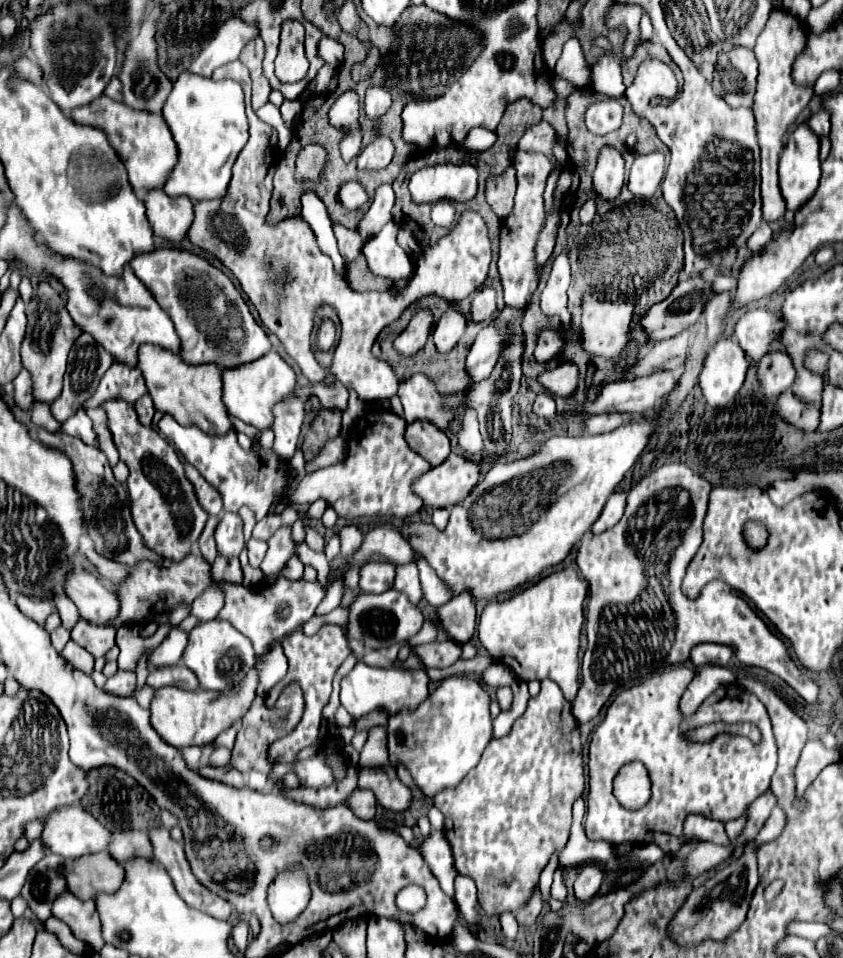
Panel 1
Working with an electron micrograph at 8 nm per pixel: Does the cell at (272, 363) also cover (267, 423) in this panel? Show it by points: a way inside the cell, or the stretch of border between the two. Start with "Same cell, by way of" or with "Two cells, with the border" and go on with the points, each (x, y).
Same cell, by way of (251, 394), (263, 420)

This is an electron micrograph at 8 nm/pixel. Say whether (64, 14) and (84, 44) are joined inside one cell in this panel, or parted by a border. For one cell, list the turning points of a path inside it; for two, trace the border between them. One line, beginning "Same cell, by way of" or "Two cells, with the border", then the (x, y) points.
Same cell, by way of (72, 28)

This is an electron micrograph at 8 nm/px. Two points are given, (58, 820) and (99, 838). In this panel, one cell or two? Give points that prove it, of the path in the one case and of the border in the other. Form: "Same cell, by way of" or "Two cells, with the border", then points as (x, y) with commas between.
Same cell, by way of (78, 834)

